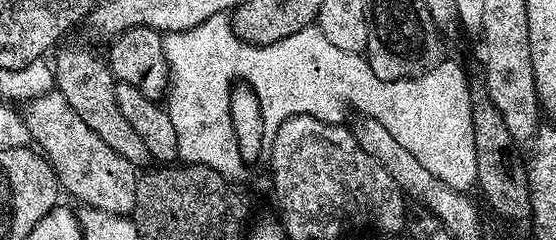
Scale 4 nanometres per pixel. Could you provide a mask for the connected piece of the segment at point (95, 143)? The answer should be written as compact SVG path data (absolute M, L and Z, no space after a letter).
M55 88L38 98L30 97L23 110L29 137L48 158L57 173L62 191L78 198L81 206L90 206L112 214L132 215L135 208L135 188L139 177L138 167L131 165L119 152L103 144L87 123L67 104L65 97Z

